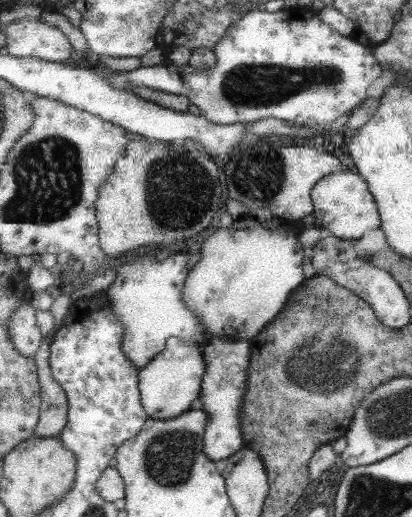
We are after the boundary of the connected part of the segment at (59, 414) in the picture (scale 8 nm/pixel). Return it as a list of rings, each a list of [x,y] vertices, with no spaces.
[[[51,334],[45,338],[45,343],[38,350],[34,359],[38,365],[38,381],[42,389],[40,401],[40,421],[35,434],[40,437],[58,436],[66,423],[67,399],[64,390],[50,375],[50,340]]]

